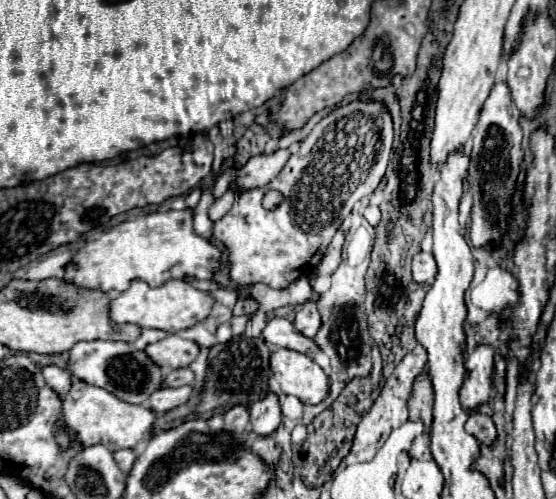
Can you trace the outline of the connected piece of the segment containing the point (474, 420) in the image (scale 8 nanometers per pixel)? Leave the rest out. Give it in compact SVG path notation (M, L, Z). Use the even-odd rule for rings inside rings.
M476 412L476 414L472 414L468 418L466 430L472 436L476 436L480 440L480 444L484 444L484 446L492 446L496 442L496 436L498 436L492 418L486 416L486 414L480 414L480 412Z

